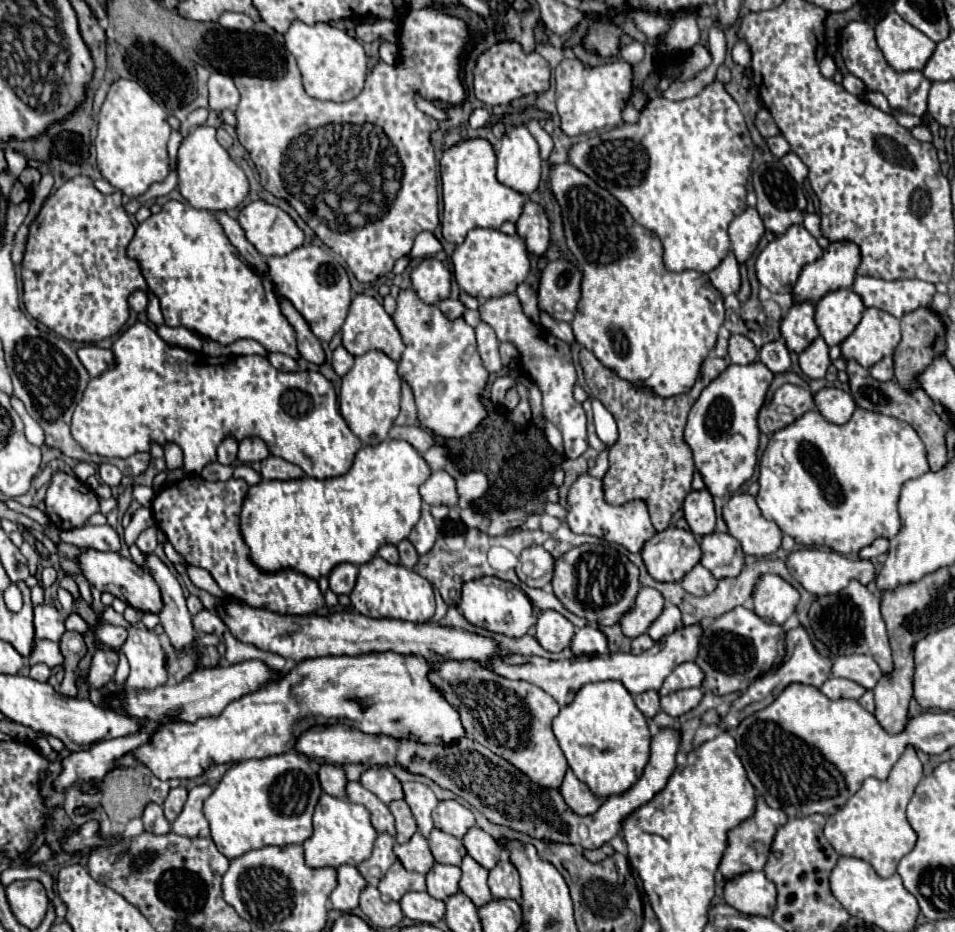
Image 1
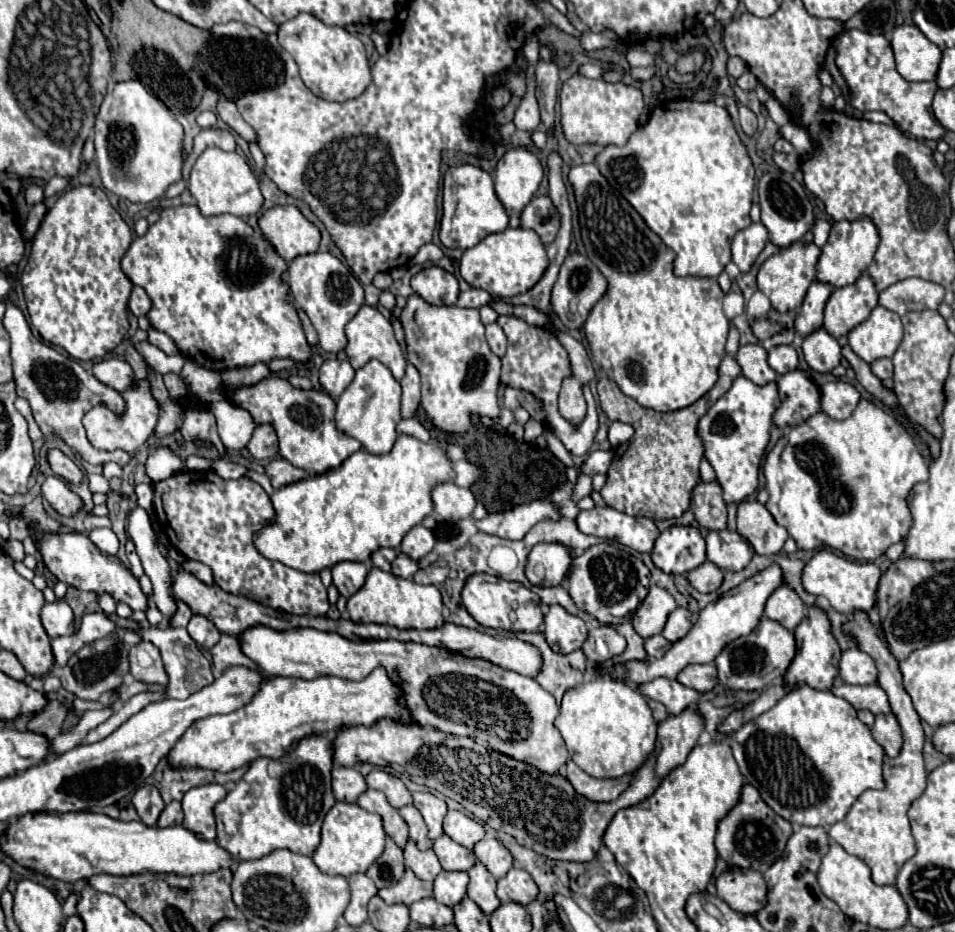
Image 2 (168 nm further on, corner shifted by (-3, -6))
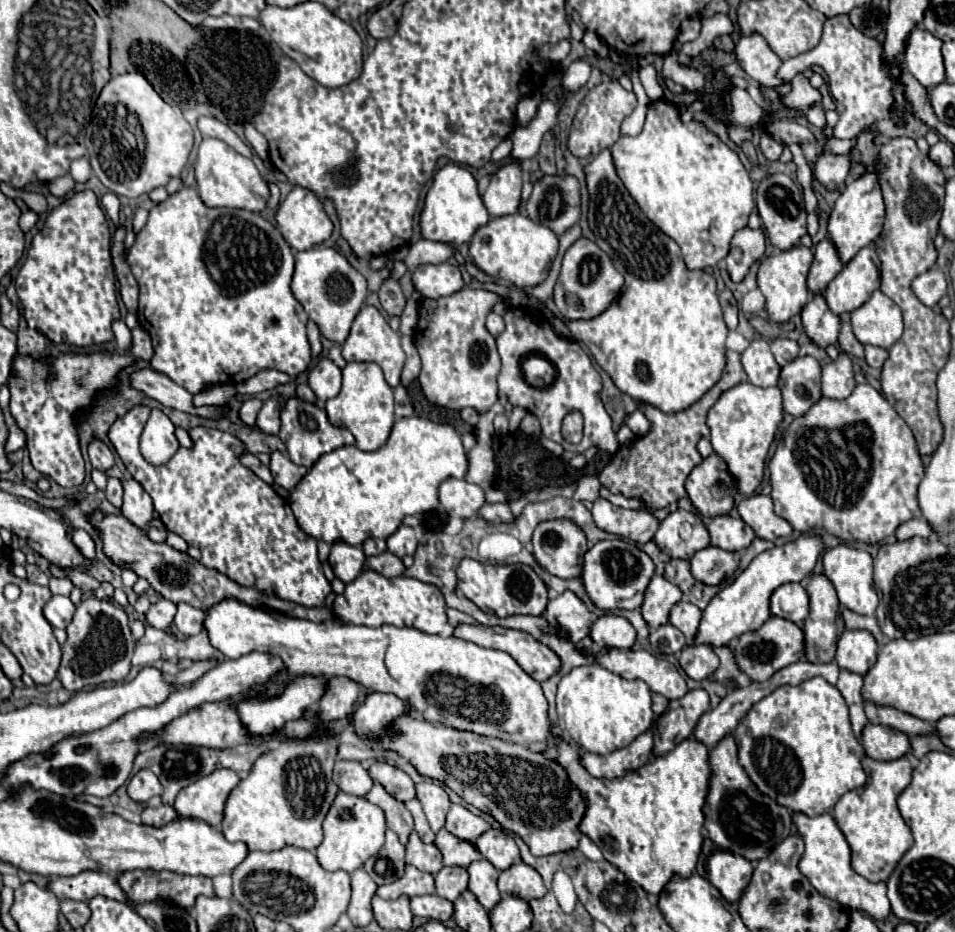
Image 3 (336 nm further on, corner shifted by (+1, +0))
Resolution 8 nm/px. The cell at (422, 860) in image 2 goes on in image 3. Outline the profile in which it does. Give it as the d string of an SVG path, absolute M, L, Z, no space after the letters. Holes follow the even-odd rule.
M412 832L406 846L406 864L416 866L418 870L436 874L442 868L442 854L434 844L424 844L416 832Z

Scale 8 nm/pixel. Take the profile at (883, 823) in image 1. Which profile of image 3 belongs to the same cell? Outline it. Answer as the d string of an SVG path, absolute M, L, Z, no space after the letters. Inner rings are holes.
M862 756L862 766L866 772L870 772L870 778L868 778L864 790L856 788L856 790L844 794L840 798L844 806L842 804L834 806L832 816L836 818L842 834L846 836L846 840L850 844L852 868L860 876L868 878L870 882L886 882L888 876L892 874L892 870L896 868L898 860L906 854L906 850L914 842L912 830L904 822L904 818L900 816L900 810L896 806L898 794L912 780L912 766L906 756L892 760L892 762L880 762L880 760ZM850 798L860 800L860 806L854 806L854 802L844 802Z

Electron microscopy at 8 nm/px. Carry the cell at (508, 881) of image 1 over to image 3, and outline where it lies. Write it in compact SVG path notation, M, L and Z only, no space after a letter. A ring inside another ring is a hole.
M516 860L508 870L500 872L498 888L504 896L518 896L524 900L542 898L546 894L540 874L522 860Z

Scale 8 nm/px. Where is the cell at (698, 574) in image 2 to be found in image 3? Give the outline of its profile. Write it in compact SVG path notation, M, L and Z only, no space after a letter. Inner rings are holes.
M706 546L704 550L698 550L692 556L690 564L692 564L692 576L698 582L708 584L708 586L716 586L724 582L738 568L736 554L722 550L718 546Z

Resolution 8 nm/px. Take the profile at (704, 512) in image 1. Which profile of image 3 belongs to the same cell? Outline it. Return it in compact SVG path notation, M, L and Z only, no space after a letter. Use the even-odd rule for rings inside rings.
M714 452L704 458L686 480L686 492L704 518L728 514L734 508L732 490L736 490L736 480L728 472L726 462Z

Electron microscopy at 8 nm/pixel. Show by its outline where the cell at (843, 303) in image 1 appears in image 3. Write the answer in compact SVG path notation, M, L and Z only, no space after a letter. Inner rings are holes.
M874 246L862 248L828 284L824 296L832 312L852 312L860 308L874 290L880 288L880 260Z

